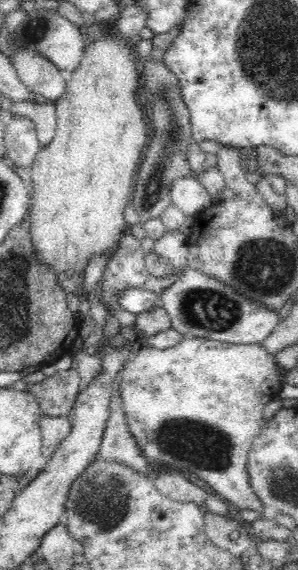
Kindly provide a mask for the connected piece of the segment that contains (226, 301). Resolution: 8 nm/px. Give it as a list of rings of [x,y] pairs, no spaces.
[[[167,230],[164,236],[155,240],[154,244],[154,252],[172,264],[172,269],[178,275],[178,280],[159,294],[160,307],[170,317],[171,328],[188,339],[211,339],[238,345],[262,345],[279,324],[279,312],[270,311],[258,303],[248,301],[246,297],[224,285],[224,282],[192,269],[186,260],[186,246],[186,234],[178,230]]]

